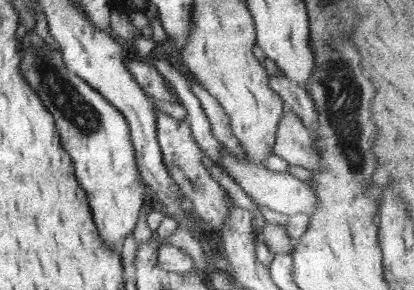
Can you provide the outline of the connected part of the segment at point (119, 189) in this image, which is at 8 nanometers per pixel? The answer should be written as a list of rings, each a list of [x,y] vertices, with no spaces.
[[[19,24],[17,38],[23,55],[19,65],[23,73],[22,77],[24,77],[28,87],[32,87],[36,91],[46,109],[54,116],[62,147],[72,158],[76,179],[89,199],[88,203],[99,236],[107,247],[121,253],[124,240],[134,232],[136,222],[138,222],[141,211],[145,207],[146,199],[150,194],[136,165],[135,149],[131,142],[128,122],[118,111],[118,108],[108,103],[102,94],[76,76],[73,71],[68,71],[61,52],[52,50],[34,31],[28,32],[23,25]]]

